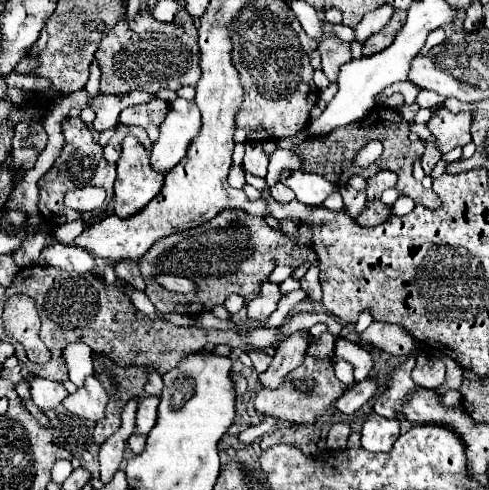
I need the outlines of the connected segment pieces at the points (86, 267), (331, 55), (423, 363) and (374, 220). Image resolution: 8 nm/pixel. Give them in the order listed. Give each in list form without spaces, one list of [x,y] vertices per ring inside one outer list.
[[[48,245],[42,249],[40,265],[54,265],[66,271],[82,271],[82,273],[96,273],[94,259],[82,247],[66,247],[66,245]]]
[[[322,33],[316,41],[318,41],[318,51],[322,55],[322,71],[326,73],[328,81],[336,81],[340,65],[352,59],[350,43],[340,41],[330,33]]]
[[[422,351],[416,357],[416,367],[412,371],[412,377],[422,387],[438,389],[444,383],[444,377],[446,377],[446,369],[444,369],[442,359],[438,359],[438,357]]]
[[[368,201],[366,209],[358,215],[358,225],[362,227],[376,227],[380,223],[384,223],[388,217],[392,215],[392,207],[384,205],[382,201]]]

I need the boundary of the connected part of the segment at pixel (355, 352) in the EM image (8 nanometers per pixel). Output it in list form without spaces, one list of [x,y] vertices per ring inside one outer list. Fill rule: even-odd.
[[[336,339],[334,353],[336,353],[336,357],[344,357],[346,361],[350,361],[354,365],[354,379],[356,381],[364,381],[368,377],[368,371],[374,365],[370,353],[364,347],[360,347],[358,343],[346,341],[346,339]]]

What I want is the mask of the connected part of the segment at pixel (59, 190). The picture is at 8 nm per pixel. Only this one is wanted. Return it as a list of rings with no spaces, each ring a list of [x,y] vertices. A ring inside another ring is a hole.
[[[68,117],[62,123],[62,131],[64,131],[64,149],[62,155],[56,159],[56,163],[52,165],[52,169],[46,171],[46,175],[38,181],[40,187],[40,213],[42,219],[48,227],[58,227],[62,223],[68,221],[88,221],[92,217],[92,213],[78,213],[66,207],[64,203],[64,195],[76,187],[86,187],[86,185],[100,185],[106,189],[108,193],[108,201],[114,195],[114,179],[116,179],[116,165],[108,163],[102,155],[102,147],[94,141],[90,129],[86,127],[86,123],[82,119],[72,119]]]

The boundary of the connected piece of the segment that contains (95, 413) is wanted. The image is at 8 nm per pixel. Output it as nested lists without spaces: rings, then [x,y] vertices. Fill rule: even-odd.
[[[86,377],[84,385],[78,387],[74,393],[70,393],[62,405],[78,417],[100,421],[104,417],[106,403],[108,403],[108,395],[102,389],[100,381],[96,377]]]

